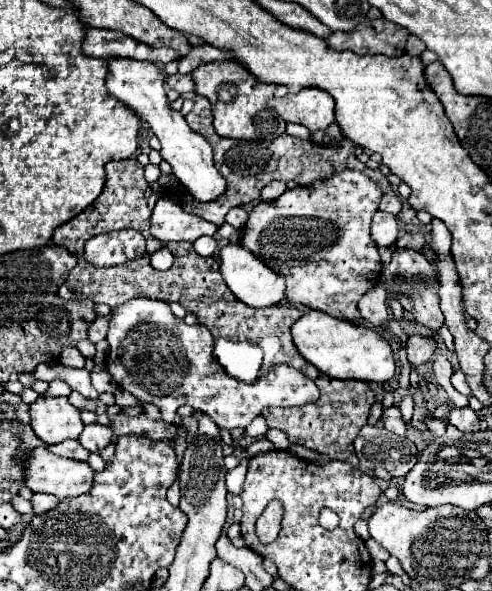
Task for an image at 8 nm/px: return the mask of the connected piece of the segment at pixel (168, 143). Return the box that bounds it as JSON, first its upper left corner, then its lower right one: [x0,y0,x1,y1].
[107,58,227,202]

